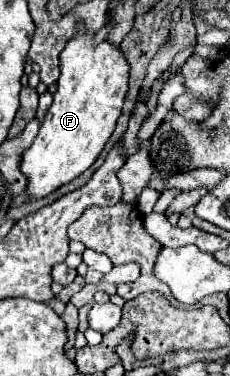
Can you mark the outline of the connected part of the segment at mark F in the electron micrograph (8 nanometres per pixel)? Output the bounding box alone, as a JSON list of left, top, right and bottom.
[22,30,130,198]

